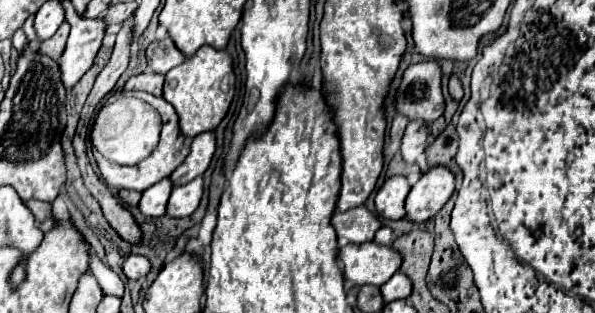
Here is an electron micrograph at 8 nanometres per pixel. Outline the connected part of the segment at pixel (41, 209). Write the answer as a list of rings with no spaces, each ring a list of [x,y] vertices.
[[[29,199],[29,201],[23,201],[31,213],[35,215],[37,221],[45,221],[51,217],[51,205],[49,203],[43,203],[43,201],[35,201],[35,199]]]

